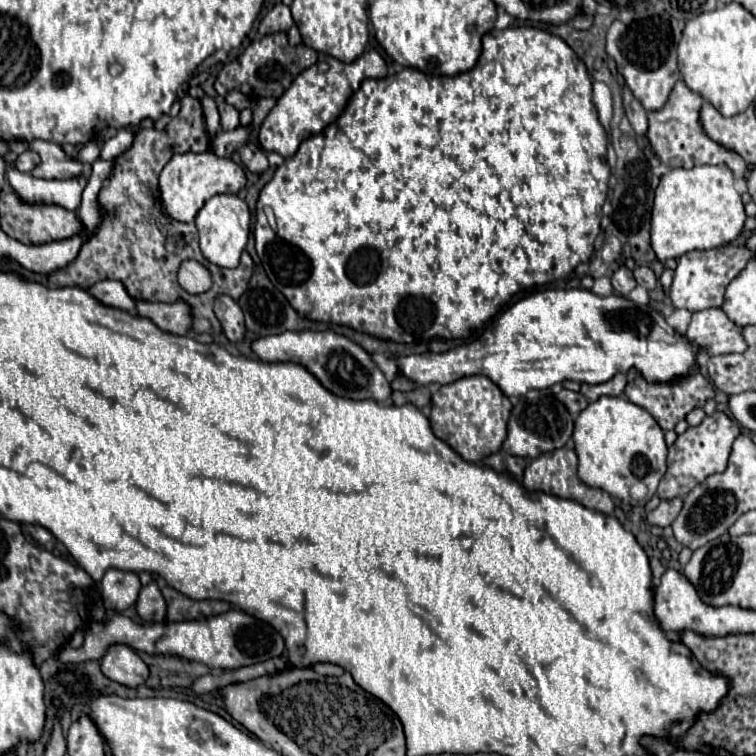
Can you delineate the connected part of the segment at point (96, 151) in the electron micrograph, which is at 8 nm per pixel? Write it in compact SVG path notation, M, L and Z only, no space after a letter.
M88 141L76 155L74 155L74 159L76 161L80 161L80 163L94 163L94 159L98 159L100 157L100 145L96 143L96 141Z

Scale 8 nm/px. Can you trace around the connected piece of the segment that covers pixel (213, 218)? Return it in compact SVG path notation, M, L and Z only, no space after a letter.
M214 195L198 211L194 223L198 229L200 249L204 257L218 267L228 267L228 269L238 267L240 253L244 251L248 233L250 233L250 211L248 211L246 201L236 195Z

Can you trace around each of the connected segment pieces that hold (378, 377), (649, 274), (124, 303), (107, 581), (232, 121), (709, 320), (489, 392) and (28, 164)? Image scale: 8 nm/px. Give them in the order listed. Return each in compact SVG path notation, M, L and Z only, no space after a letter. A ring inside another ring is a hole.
M284 331L280 335L266 335L252 341L252 351L262 361L292 361L306 367L330 393L344 399L374 399L386 403L390 399L390 383L384 373L372 363L370 355L354 341L336 335L334 331ZM334 359L334 375L332 375Z
M636 267L634 277L636 277L640 287L646 287L650 291L656 289L656 285L658 285L658 279L656 279L656 275L654 275L654 271L650 267Z
M114 279L98 281L90 287L90 293L104 305L118 307L128 313L136 313L136 301L128 295L126 287L120 281L114 281Z
M108 569L102 579L102 597L106 605L116 611L124 611L126 607L134 605L140 591L140 579L132 571Z
M216 99L216 101L218 101L218 113L220 113L220 125L222 125L222 129L224 131L236 129L240 125L238 111L232 105L228 105L224 99Z
M704 309L692 313L686 337L702 353L708 355L728 355L746 351L746 341L742 339L738 327L726 317L722 309Z
M472 375L442 385L431 400L429 420L434 435L446 441L464 461L478 463L502 447L512 403L488 377Z
M24 151L20 157L18 157L18 169L22 171L22 173L30 173L36 165L40 163L40 155L38 153L34 153L34 151Z

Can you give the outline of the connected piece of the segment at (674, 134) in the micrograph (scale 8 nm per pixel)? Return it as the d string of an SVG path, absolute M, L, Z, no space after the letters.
M678 81L666 101L666 105L658 111L648 111L648 131L646 137L652 145L652 149L656 151L656 155L662 159L664 165L668 167L684 167L684 169L692 169L696 165L720 165L726 163L730 167L730 171L734 173L734 177L748 177L748 163L744 163L744 159L728 149L720 143L714 143L702 129L700 125L700 107L702 107L702 97L694 91L690 91L686 87L684 81Z

